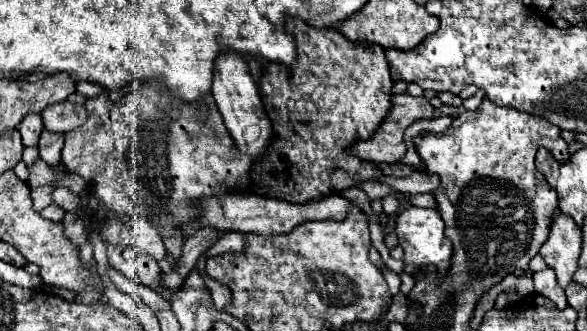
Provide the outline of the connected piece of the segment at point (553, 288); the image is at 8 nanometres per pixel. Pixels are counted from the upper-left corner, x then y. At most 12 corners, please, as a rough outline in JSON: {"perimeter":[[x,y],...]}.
{"perimeter":[[546,268],[532,274],[534,290],[556,304],[568,306],[556,274]]}

